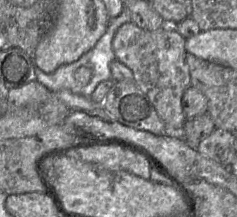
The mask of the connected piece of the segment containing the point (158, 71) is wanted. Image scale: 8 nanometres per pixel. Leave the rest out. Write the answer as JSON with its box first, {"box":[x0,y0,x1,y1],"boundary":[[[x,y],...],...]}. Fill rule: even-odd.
{"box":[112,21,191,136],"boundary":[[[130,21],[124,23],[117,30],[112,42],[115,58],[132,71],[134,82],[151,101],[166,127],[167,135],[180,136],[180,132],[187,120],[182,110],[182,96],[191,83],[186,63],[187,51],[185,49],[185,40],[172,25],[166,25],[157,30],[147,30]]]}

